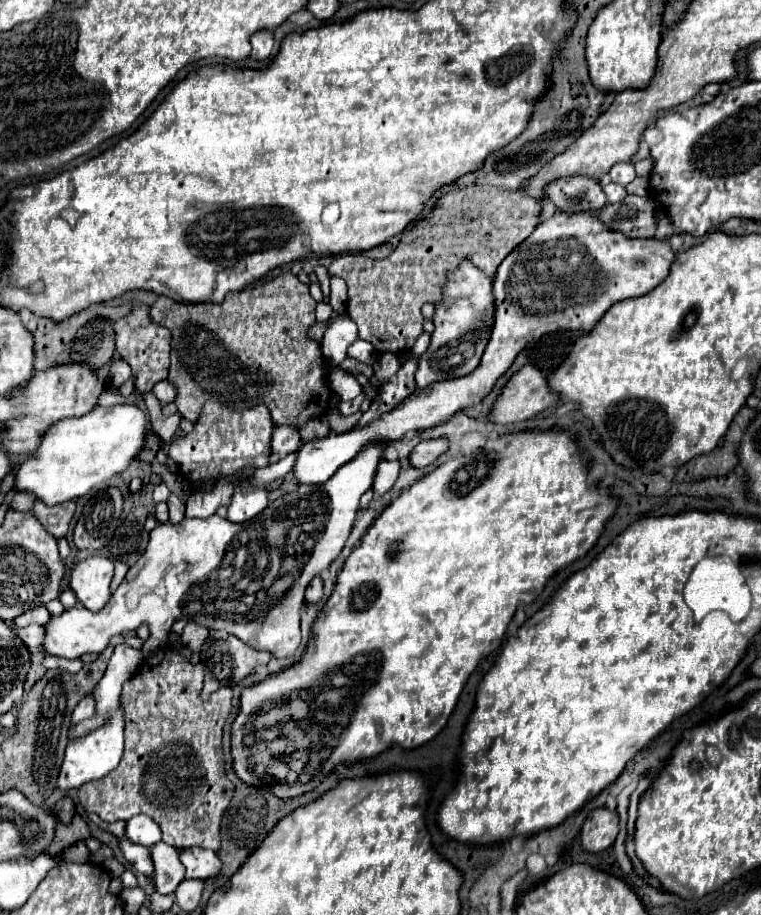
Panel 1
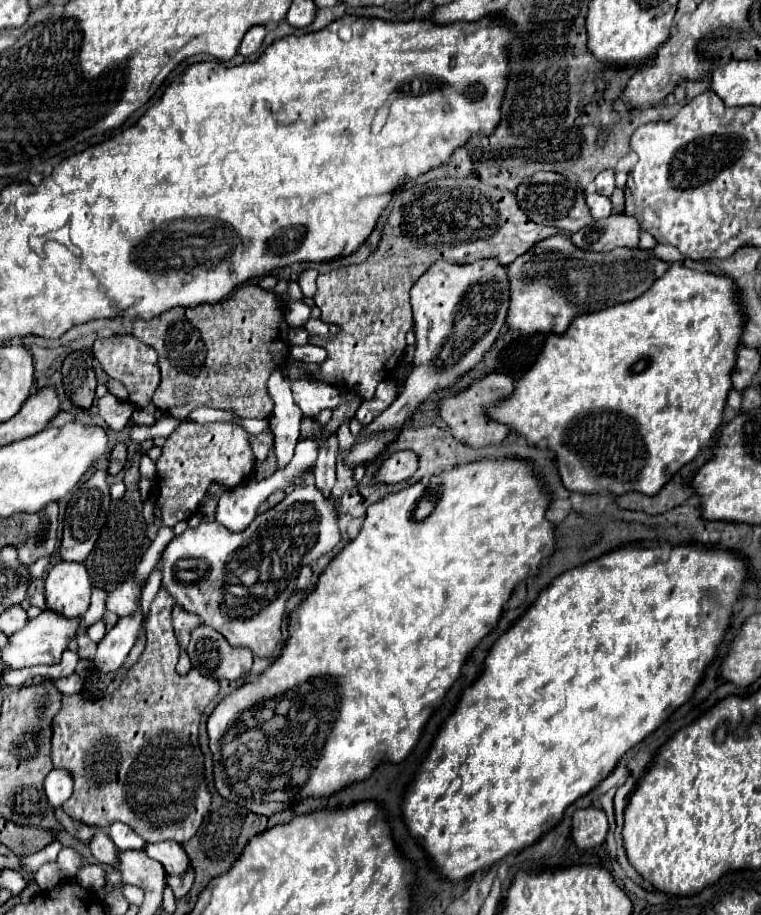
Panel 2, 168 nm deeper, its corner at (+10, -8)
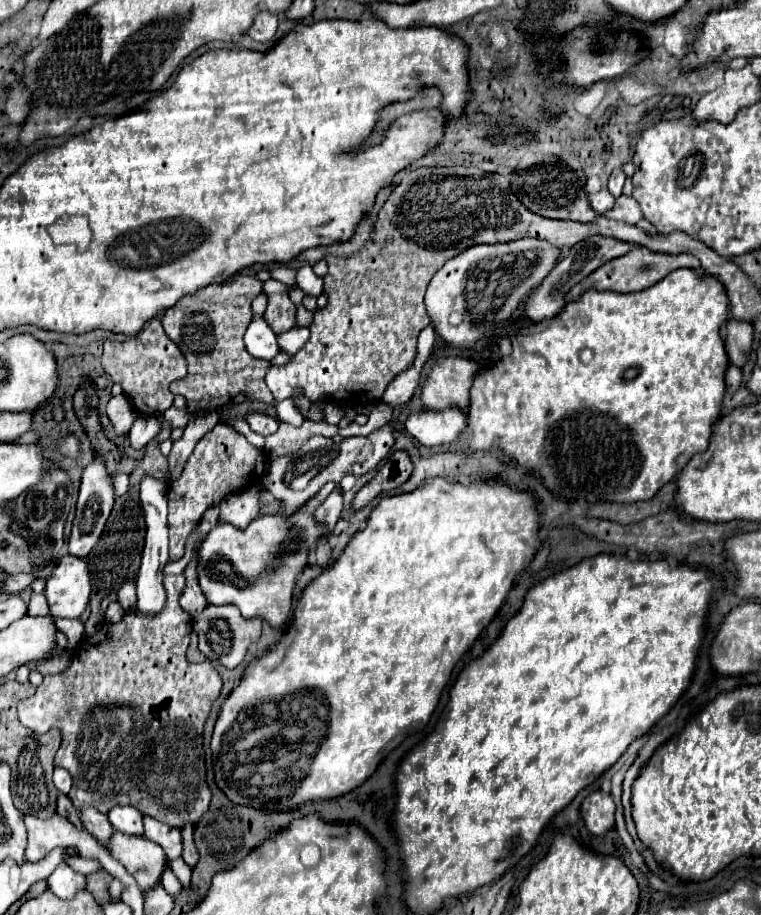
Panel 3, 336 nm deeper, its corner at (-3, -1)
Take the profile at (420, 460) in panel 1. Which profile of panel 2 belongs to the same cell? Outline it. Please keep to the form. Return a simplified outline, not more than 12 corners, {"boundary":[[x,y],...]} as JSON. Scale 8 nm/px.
{"boundary":[[395,451],[375,471],[373,483],[395,485],[417,471],[413,451]]}

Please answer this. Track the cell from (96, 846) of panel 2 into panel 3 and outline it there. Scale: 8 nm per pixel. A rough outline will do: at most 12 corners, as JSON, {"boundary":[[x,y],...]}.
{"boundary":[[80,810],[84,828],[108,844],[114,826],[98,810]]}

